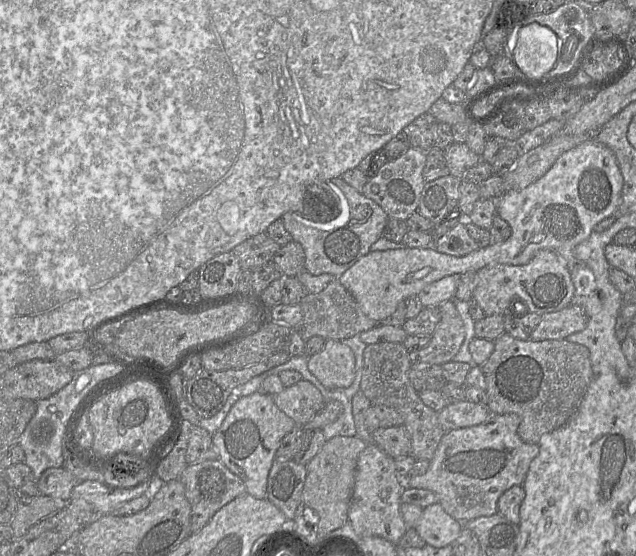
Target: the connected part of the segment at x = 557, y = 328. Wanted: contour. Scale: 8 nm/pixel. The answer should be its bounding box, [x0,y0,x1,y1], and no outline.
[529,304,588,341]

